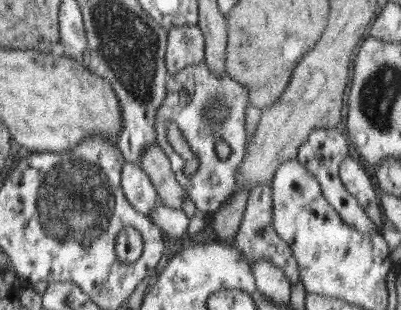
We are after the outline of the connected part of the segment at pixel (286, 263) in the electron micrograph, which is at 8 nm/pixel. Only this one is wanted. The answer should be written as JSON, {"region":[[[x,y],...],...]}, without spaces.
{"region":[[[270,184],[260,185],[259,187],[255,187],[253,191],[250,191],[245,208],[240,228],[232,241],[233,246],[244,253],[251,267],[259,258],[271,260],[279,269],[285,272],[293,287],[301,278],[301,268],[298,266],[298,260],[294,255],[292,247],[285,239],[278,235],[275,228],[273,212],[274,195]]]}

